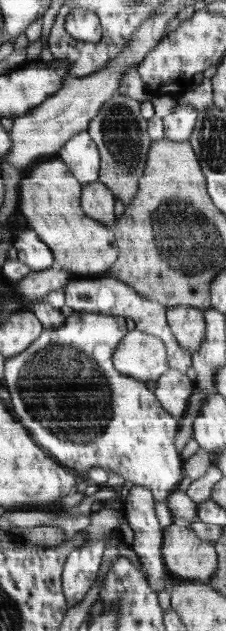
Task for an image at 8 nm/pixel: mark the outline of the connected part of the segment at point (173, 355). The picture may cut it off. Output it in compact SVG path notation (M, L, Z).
M110 274L93 278L74 277L64 289L67 306L73 309L74 312L100 313L130 318L134 322L134 329L147 334L154 334L157 338L161 338L164 341L164 346L166 346L166 352L168 352L169 369L180 370L186 373L186 370L193 366L193 356L184 350L184 346L178 342L171 330L167 320L169 307L166 304L160 303L158 299L141 295L128 283L119 278L112 277Z

